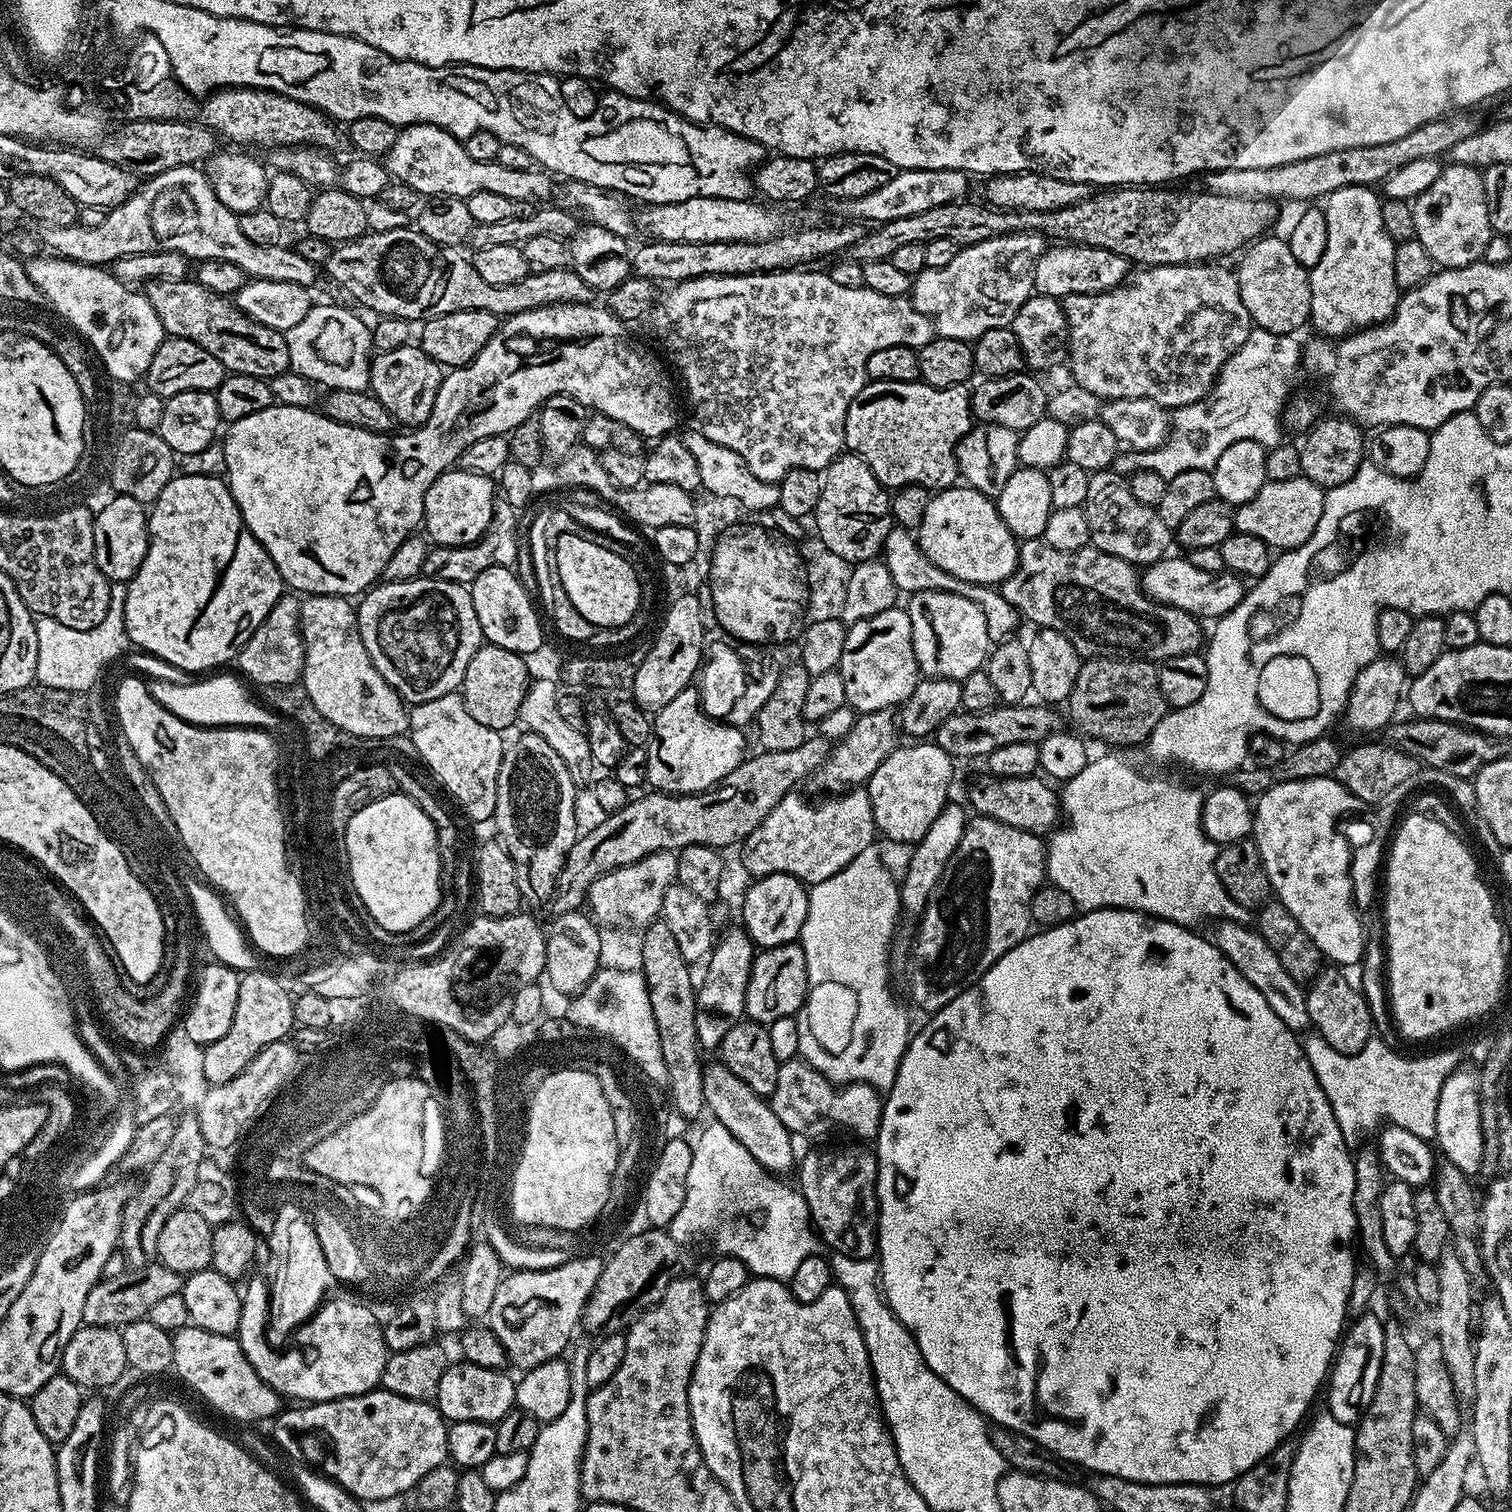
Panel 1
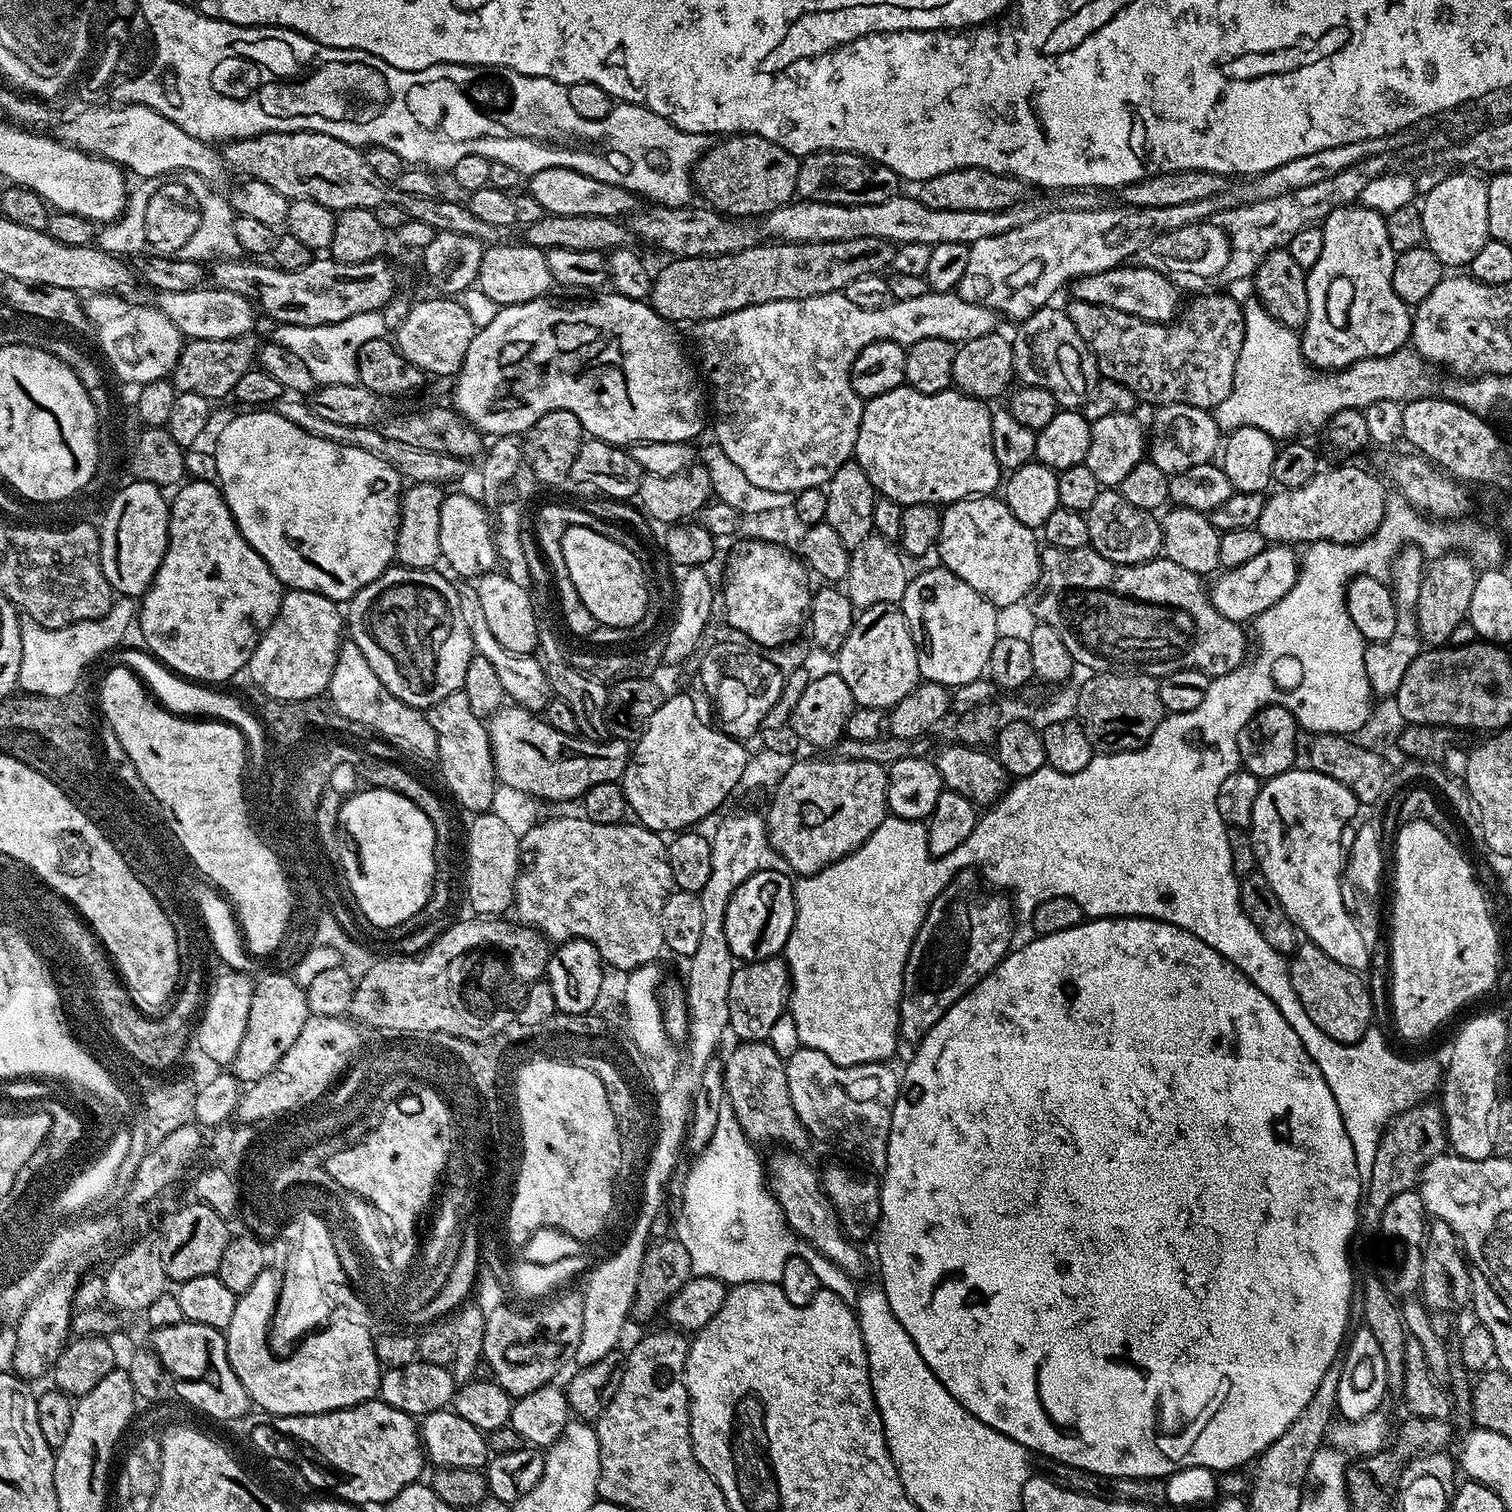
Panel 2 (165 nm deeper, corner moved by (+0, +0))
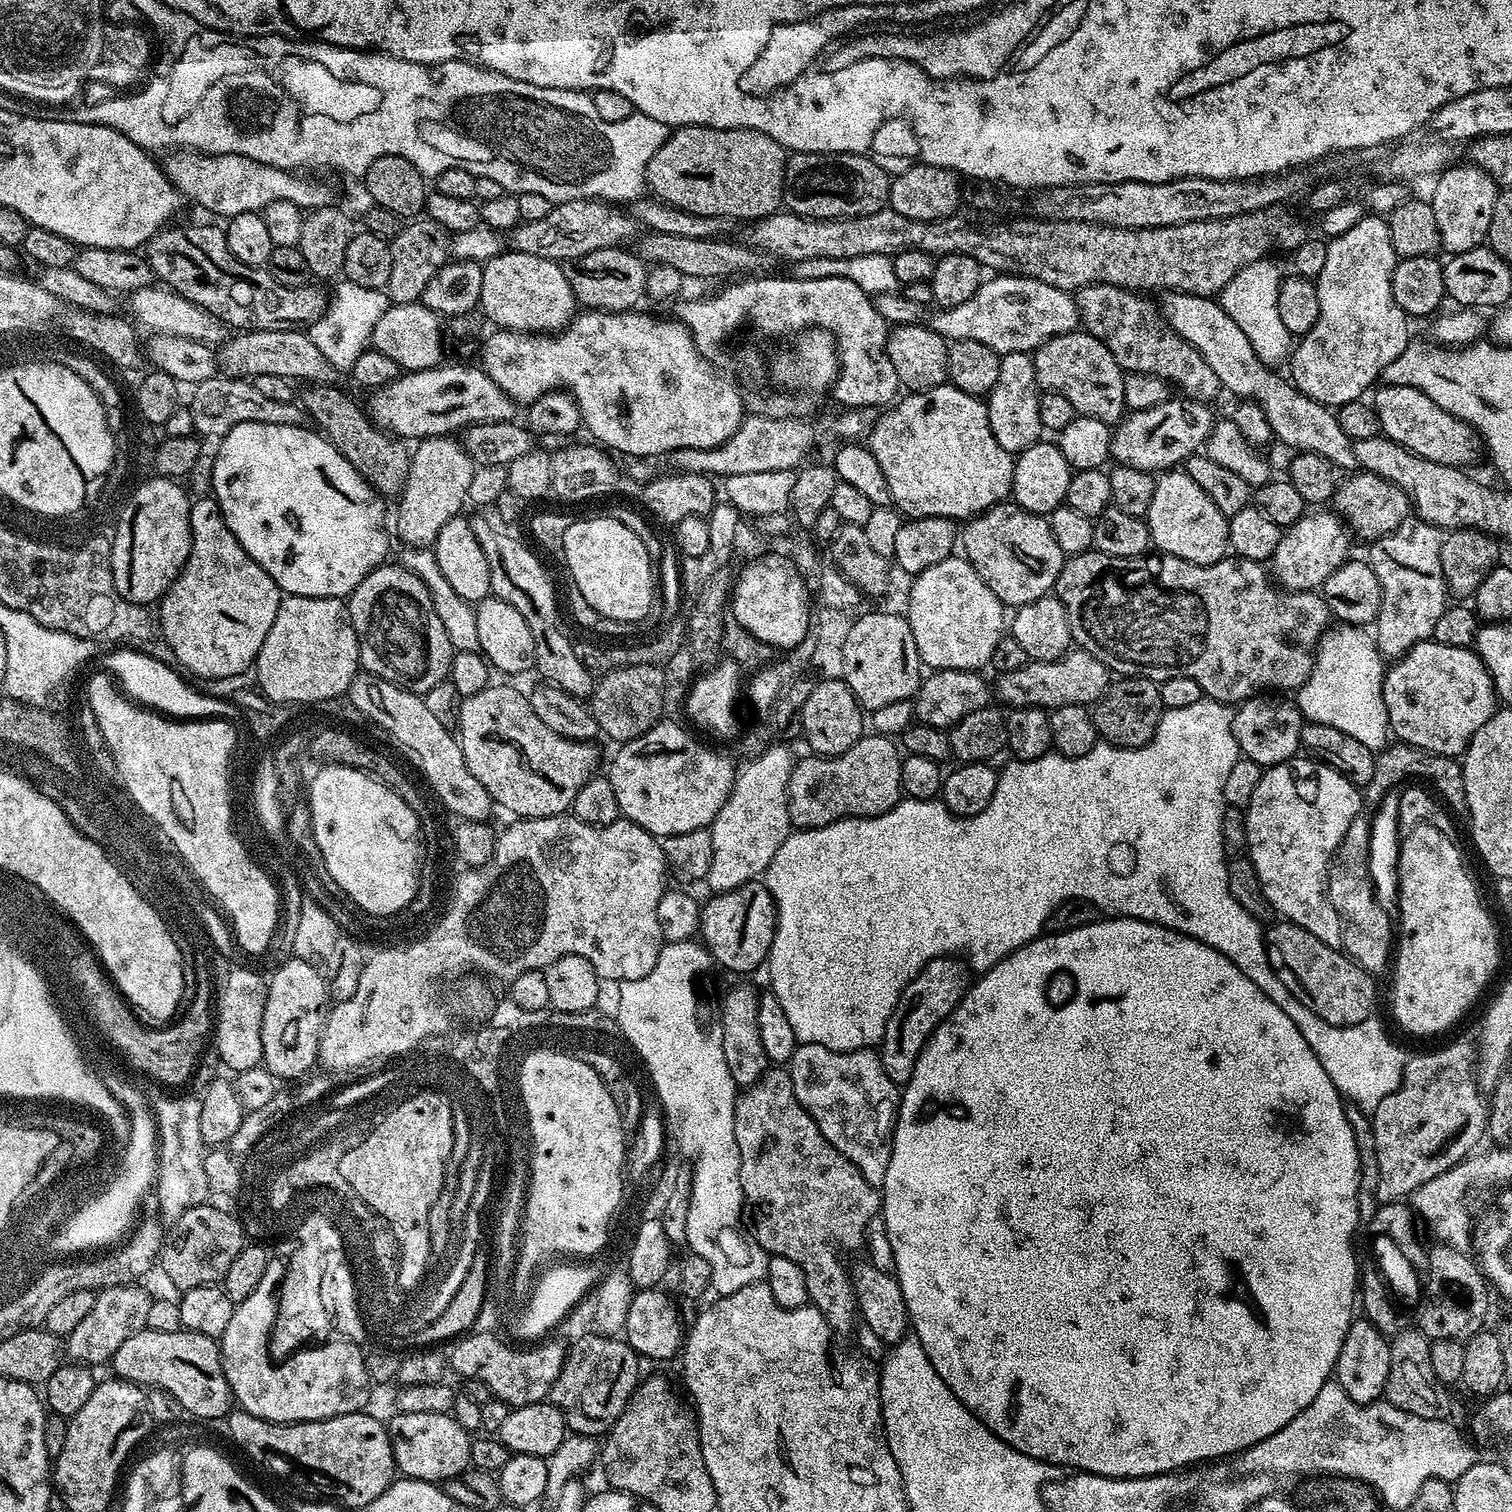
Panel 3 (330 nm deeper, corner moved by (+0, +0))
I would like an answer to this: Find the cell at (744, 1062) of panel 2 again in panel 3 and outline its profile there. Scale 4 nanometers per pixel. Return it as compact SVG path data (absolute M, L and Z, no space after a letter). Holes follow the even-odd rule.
M772 1066L768 1071L762 1073L758 1078L758 1082L747 1085L737 1095L736 1113L734 1114L734 1138L738 1142L738 1154L740 1155L740 1185L744 1191L744 1199L747 1207L752 1207L752 1224L756 1227L754 1239L769 1256L781 1256L782 1258L790 1258L790 1262L798 1262L798 1266L802 1266L802 1274L806 1274L806 1290L808 1291L808 1299L811 1307L817 1308L820 1315L826 1318L829 1329L833 1333L836 1332L840 1336L844 1336L853 1331L858 1323L858 1309L856 1307L856 1292L852 1288L852 1277L849 1269L844 1269L844 1260L840 1257L840 1248L852 1252L855 1248L860 1248L864 1244L864 1231L868 1228L868 1223L872 1219L879 1217L882 1212L882 1196L874 1186L870 1186L870 1182L866 1182L863 1174L856 1169L855 1166L847 1160L838 1149L825 1138L822 1130L818 1130L818 1126L810 1118L808 1111L798 1102L798 1098L794 1094L794 1082L791 1074L788 1073L787 1067Z

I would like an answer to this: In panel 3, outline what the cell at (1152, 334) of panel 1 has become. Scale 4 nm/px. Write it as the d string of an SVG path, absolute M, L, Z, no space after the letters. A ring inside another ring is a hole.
M1091 284L1076 289L1074 299L1083 331L1098 338L1098 342L1102 342L1106 346L1106 350L1110 350L1110 354L1114 354L1114 358L1120 363L1125 373L1154 374L1154 378L1162 378L1173 389L1181 388L1187 399L1201 402L1215 401L1216 396L1222 392L1218 374L1214 374L1214 370L1210 370L1210 366L1206 366L1206 358L1202 358L1202 354L1198 354L1198 350L1194 350L1194 346L1190 346L1190 342L1182 339L1165 322L1159 307L1153 301L1151 304L1144 296L1147 295L1131 288L1119 288L1113 284Z

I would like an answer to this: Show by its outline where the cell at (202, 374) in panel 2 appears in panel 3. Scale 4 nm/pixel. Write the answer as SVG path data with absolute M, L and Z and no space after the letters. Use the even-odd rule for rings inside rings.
M292 326L240 330L229 335L218 348L218 368L223 375L233 378L251 378L258 374L278 374L293 382L336 384L337 369L326 360L322 350L314 346L307 331Z

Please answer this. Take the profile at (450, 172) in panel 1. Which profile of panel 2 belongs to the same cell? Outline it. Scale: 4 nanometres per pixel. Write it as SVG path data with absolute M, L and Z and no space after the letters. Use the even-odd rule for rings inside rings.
M551 168L531 173L526 180L526 191L543 206L549 216L573 216L582 214L586 218L627 218L641 207L641 197L622 186L578 174L569 168Z

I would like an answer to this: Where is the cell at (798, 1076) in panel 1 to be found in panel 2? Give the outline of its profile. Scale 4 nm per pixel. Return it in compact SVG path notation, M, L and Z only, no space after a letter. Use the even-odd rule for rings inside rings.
M801 1048L786 1061L786 1082L790 1086L790 1102L794 1102L794 1110L798 1114L800 1124L813 1141L815 1140L840 1140L840 1148L844 1152L853 1152L860 1156L865 1164L865 1169L873 1173L883 1173L886 1166L886 1150L888 1149L888 1135L890 1122L894 1114L896 1099L900 1093L901 1077L892 1069L888 1062L879 1064L855 1064L842 1066L830 1062L822 1050Z

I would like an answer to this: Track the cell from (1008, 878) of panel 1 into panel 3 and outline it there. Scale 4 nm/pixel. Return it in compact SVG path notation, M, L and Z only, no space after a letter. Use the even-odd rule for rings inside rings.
M939 956L937 960L930 961L908 983L886 1022L884 1038L878 1045L878 1055L882 1066L888 1071L888 1076L898 1086L908 1083L910 1074L920 1057L920 1052L928 1043L932 1031L943 1020L948 1019L970 987L969 973L966 971L965 965L961 961L960 965L958 961L959 959L951 956Z

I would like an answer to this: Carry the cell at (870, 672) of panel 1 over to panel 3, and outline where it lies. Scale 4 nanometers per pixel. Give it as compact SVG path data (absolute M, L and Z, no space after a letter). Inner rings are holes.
M887 610L879 611L861 611L861 616L856 616L848 628L845 645L842 646L842 678L864 710L881 708L890 702L912 700L922 681L922 661L907 619Z

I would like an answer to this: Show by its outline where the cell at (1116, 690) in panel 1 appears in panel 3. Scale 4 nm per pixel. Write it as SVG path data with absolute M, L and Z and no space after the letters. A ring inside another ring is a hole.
M1130 676L1109 683L1104 697L1094 705L1092 721L1096 723L1096 734L1101 741L1114 744L1117 748L1141 748L1152 741L1165 711L1159 683L1147 680L1145 676Z

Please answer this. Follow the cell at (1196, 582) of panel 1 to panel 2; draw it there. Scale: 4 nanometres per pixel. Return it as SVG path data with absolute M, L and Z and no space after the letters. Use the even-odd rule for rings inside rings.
M1287 544L1265 546L1262 554L1258 554L1258 558L1253 558L1251 562L1246 562L1246 566L1221 571L1215 577L1217 580L1210 584L1214 610L1218 610L1218 614L1222 614L1222 618L1230 618L1237 622L1255 621L1257 616L1270 610L1270 606L1274 606L1274 602L1278 602L1282 598L1286 598L1286 594L1290 594L1290 588L1300 577L1302 560L1298 554L1296 557L1296 552L1295 547Z

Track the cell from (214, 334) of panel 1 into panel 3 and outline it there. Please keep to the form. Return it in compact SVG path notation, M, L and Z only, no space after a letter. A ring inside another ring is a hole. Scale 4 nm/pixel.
M309 383L305 388L308 389L302 392L302 407L311 419L313 416L320 423L319 431L327 436L329 442L344 455L346 462L350 462L350 466L354 466L358 474L362 474L381 496L395 497L408 477L409 445L376 425L367 411L361 405L359 408L340 386Z

